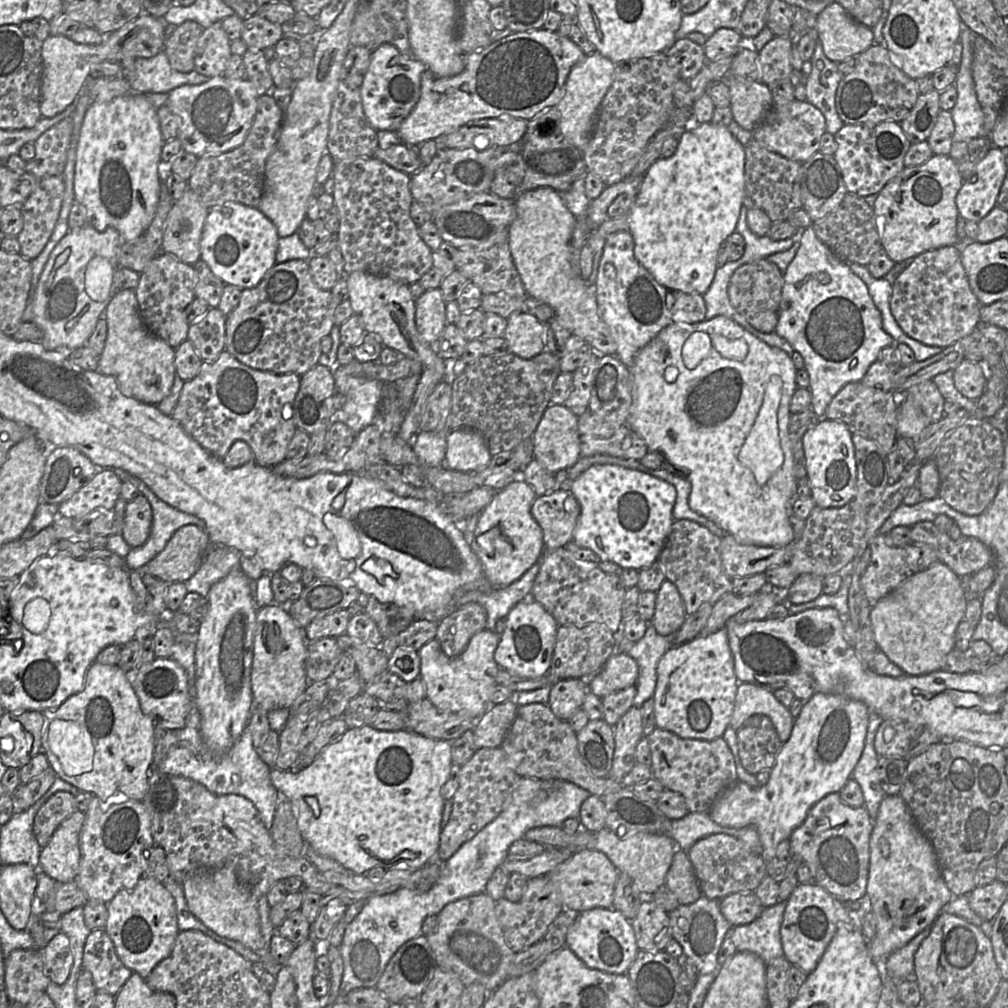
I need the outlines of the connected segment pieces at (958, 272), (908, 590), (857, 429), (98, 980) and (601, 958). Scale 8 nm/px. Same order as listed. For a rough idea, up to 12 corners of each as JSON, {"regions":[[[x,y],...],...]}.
{"regions":[[[960,246],[921,253],[892,279],[912,339],[945,348],[980,323]],[[941,561],[871,607],[905,675],[941,670],[968,595]],[[844,385],[824,418],[852,434],[895,448],[898,397]],[[104,928],[91,930],[83,968],[97,991],[116,996],[133,973]],[[613,908],[578,913],[565,946],[588,968],[626,974],[639,952]]]}

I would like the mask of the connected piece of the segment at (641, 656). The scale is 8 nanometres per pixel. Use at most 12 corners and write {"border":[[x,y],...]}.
{"border":[[652,621],[644,636],[629,641],[614,633],[616,652],[638,664],[633,706],[653,697],[657,666],[674,645],[674,634],[661,635]]}

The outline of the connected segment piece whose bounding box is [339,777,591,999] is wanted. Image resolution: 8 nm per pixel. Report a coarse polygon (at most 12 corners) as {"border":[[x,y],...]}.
{"border":[[520,777],[429,891],[368,899],[345,927],[340,998],[374,988],[426,917],[485,893],[513,842],[579,820],[590,795]]}

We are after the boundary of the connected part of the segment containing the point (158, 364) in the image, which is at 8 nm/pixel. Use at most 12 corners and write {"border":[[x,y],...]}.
{"border":[[133,289],[104,317],[98,371],[157,405],[174,383],[175,349],[146,327]]}

